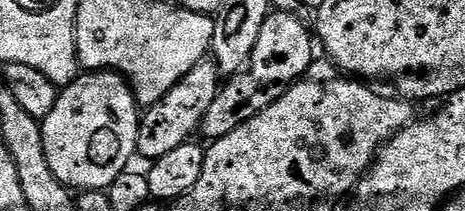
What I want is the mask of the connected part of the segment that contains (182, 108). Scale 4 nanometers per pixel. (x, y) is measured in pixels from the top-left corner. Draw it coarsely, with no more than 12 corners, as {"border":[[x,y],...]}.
{"border":[[202,61],[144,108],[137,155],[152,161],[198,134],[223,76]]}

